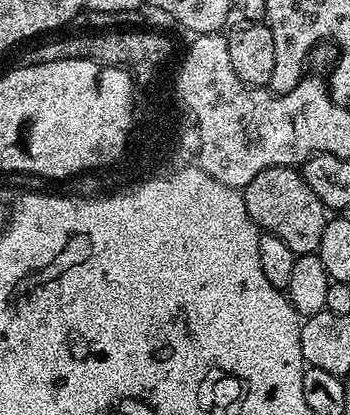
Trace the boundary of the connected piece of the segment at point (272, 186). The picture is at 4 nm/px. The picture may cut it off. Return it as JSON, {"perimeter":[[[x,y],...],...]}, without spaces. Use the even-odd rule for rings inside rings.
{"perimeter":[[[277,166],[260,172],[241,191],[244,204],[248,208],[248,216],[258,227],[259,231],[277,236],[284,240],[294,254],[315,253],[320,244],[320,236],[324,236],[324,228],[328,221],[326,206],[308,188],[301,173],[292,166]]]}

